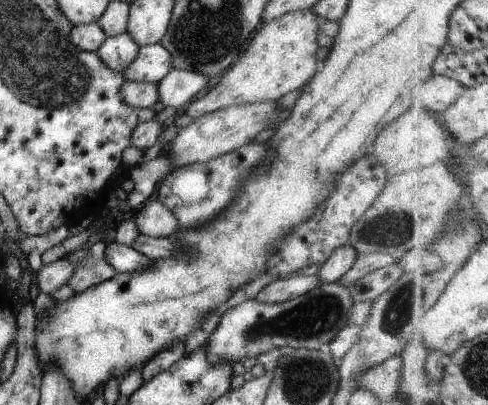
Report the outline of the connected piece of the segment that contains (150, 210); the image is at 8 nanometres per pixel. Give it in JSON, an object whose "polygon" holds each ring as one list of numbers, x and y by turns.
{"polygon":[[158,199,150,201,134,213,140,234,168,238,179,228,176,216]]}

